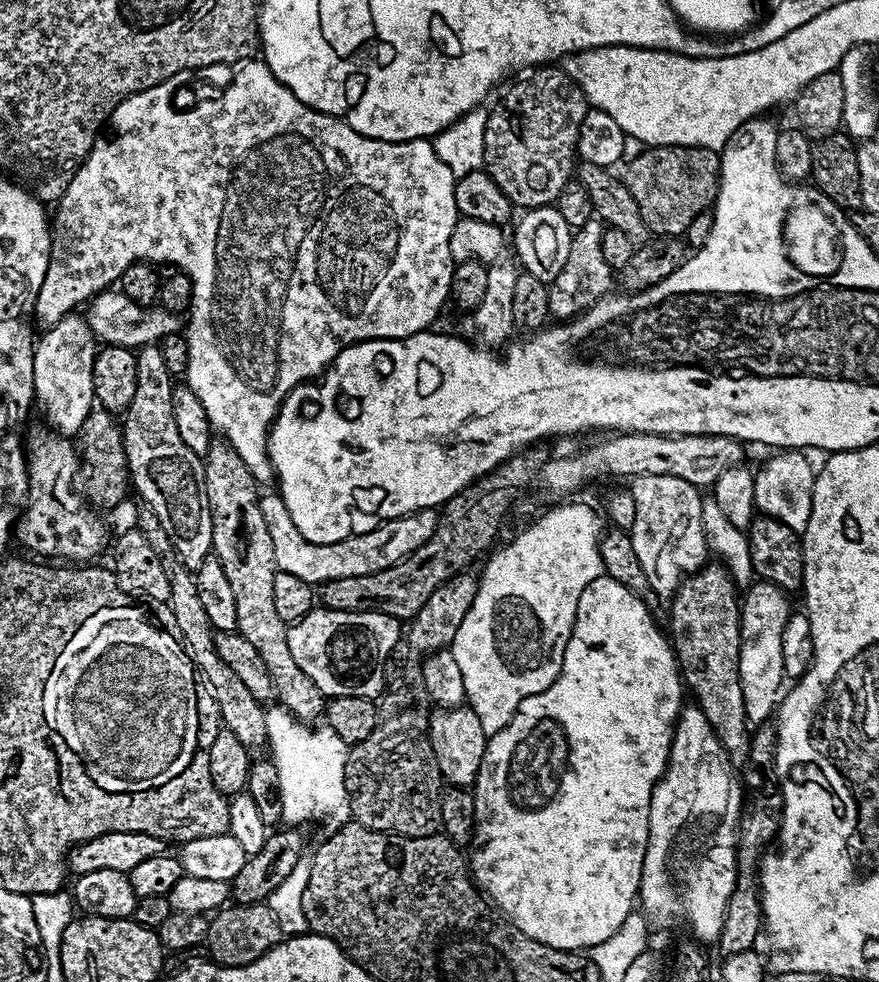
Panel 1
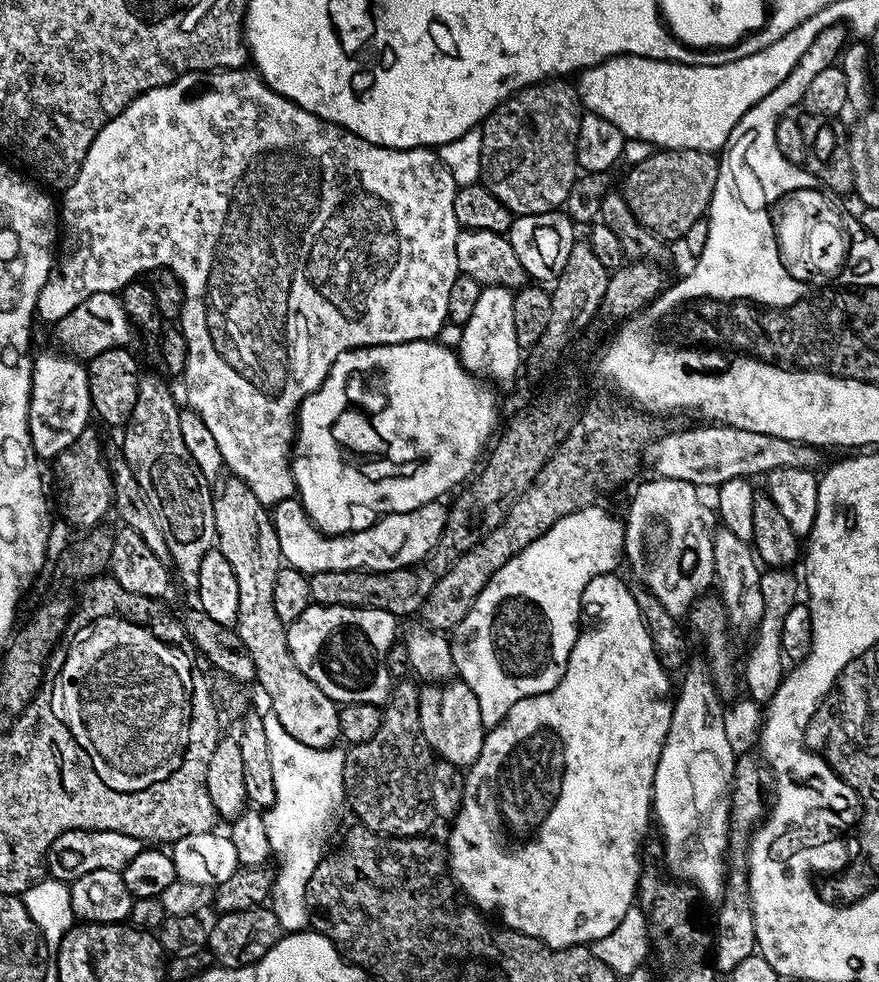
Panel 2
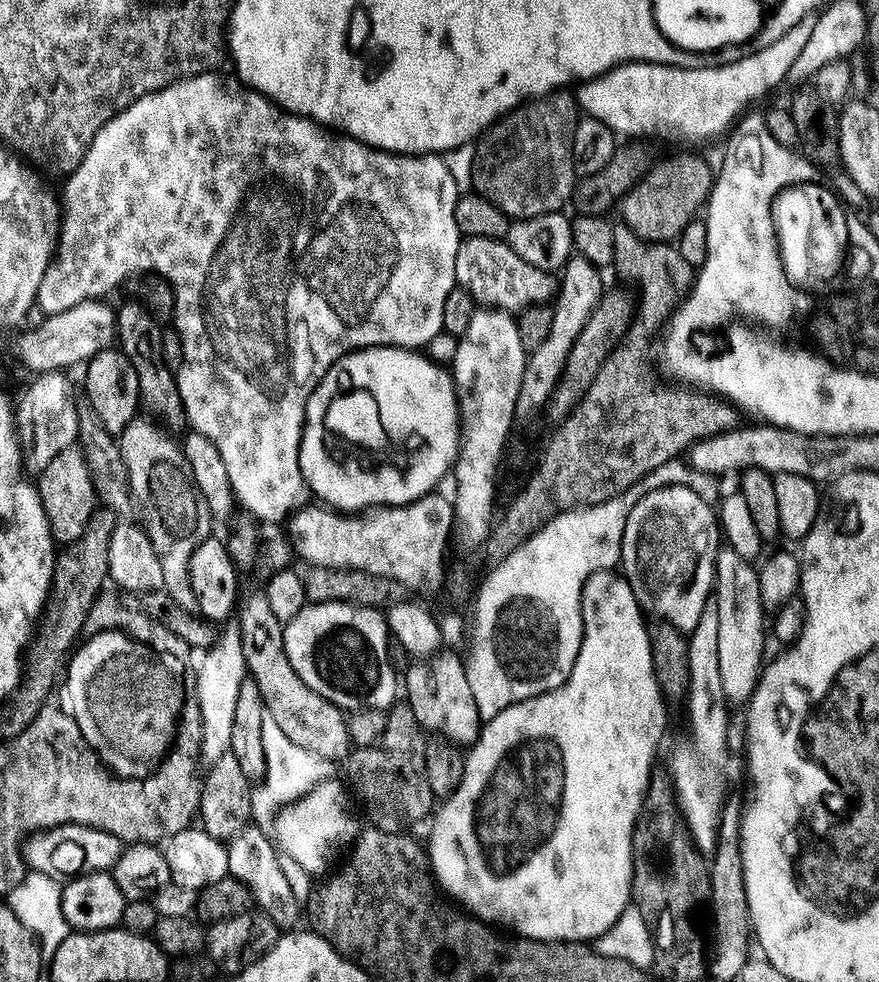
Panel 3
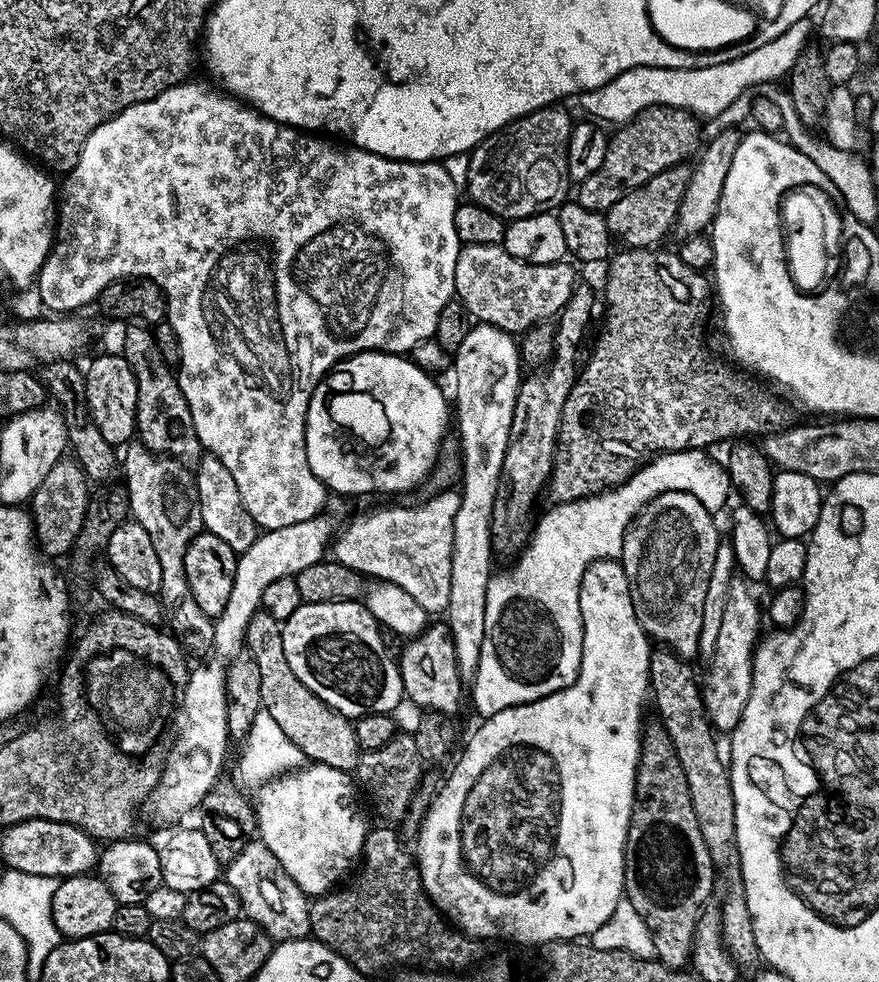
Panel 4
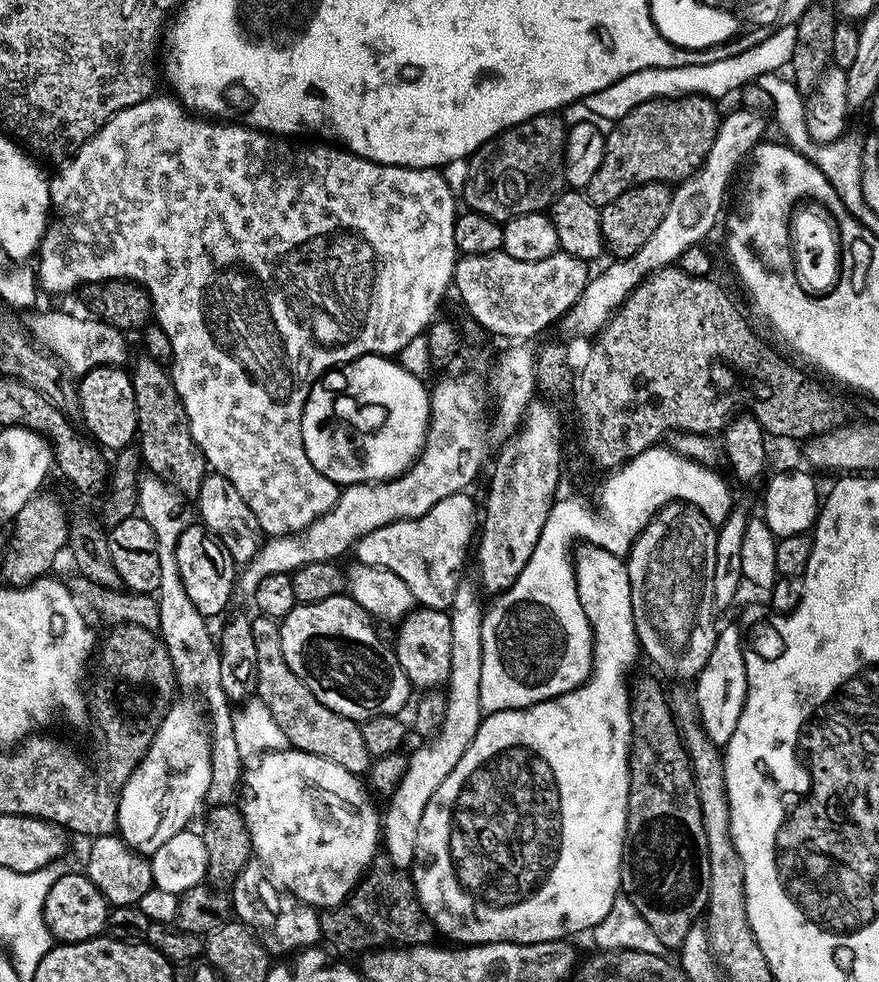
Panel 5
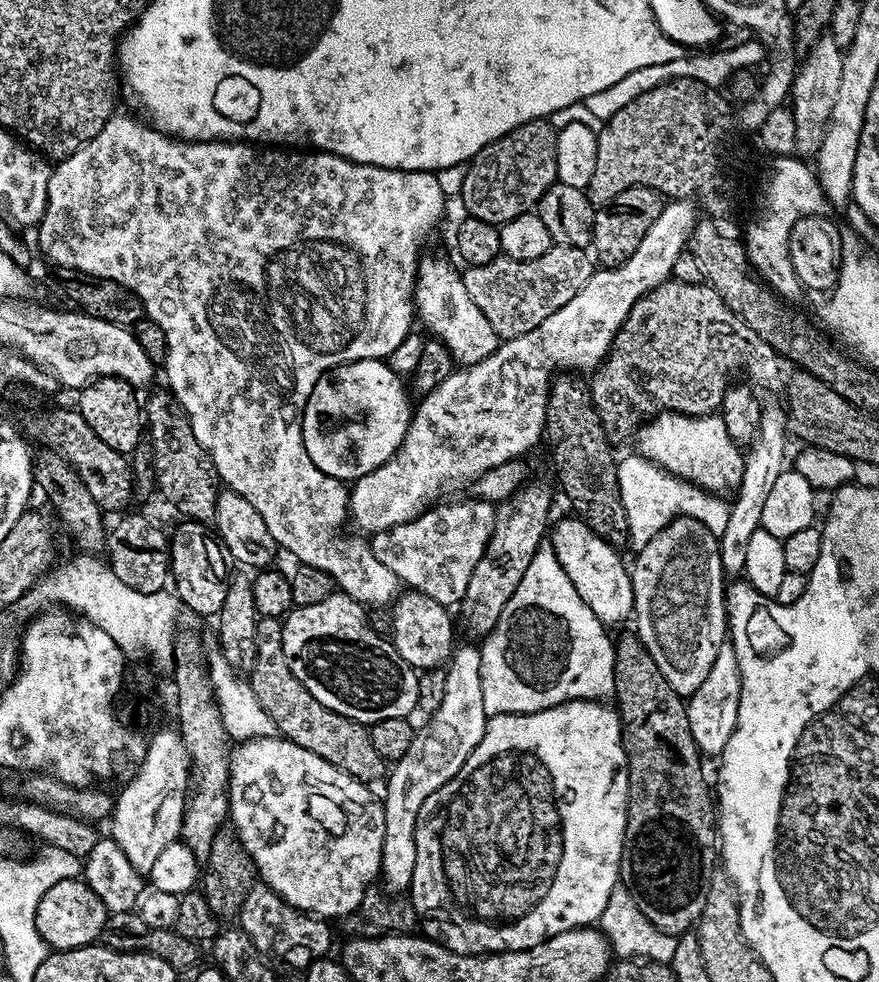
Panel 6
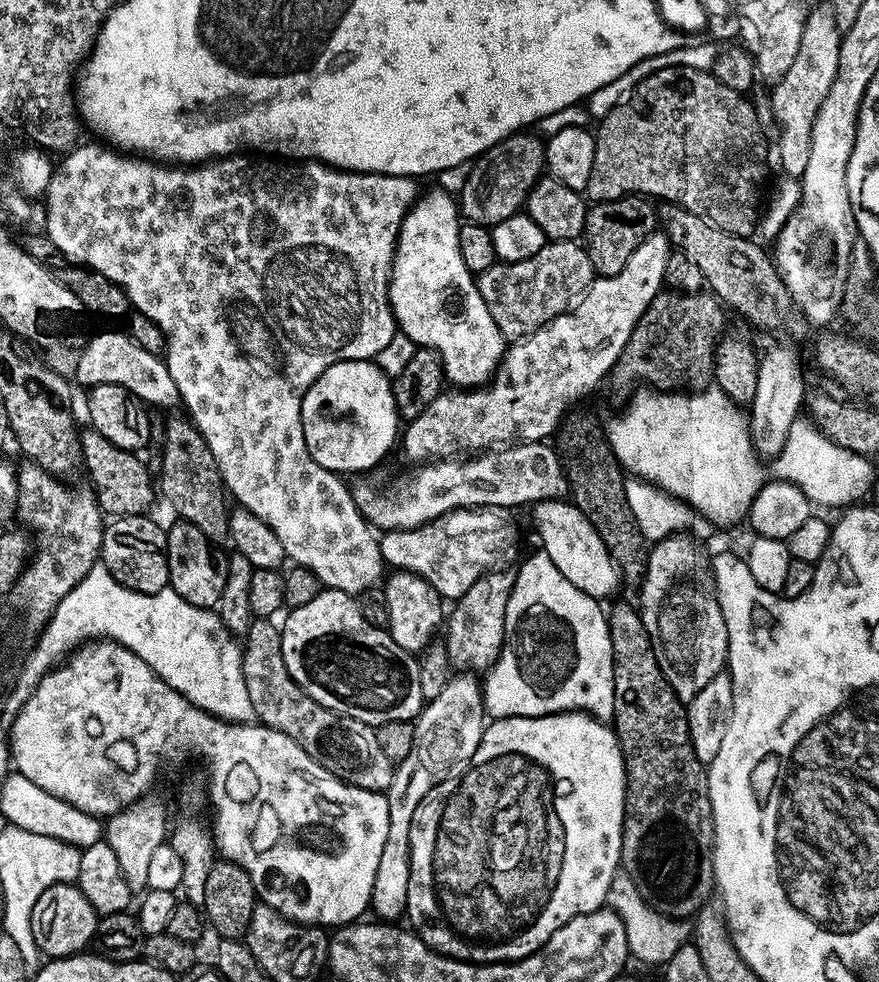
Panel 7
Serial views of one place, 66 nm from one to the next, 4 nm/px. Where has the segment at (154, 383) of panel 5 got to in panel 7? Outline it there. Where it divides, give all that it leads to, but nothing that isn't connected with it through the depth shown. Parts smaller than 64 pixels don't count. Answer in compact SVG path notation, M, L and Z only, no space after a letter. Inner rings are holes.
M169 415L166 420L165 446L162 450L162 470L158 475L158 492L172 503L179 519L190 522L206 534L213 546L228 540L229 501L226 499L224 479L216 465L210 446L187 415ZM224 496L225 500L224 501ZM228 503L228 504L227 504Z

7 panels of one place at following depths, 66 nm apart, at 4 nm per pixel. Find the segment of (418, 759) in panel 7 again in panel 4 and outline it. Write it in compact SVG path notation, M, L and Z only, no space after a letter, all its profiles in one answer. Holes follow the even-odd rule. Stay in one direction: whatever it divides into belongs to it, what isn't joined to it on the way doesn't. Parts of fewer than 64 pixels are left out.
M473 323L462 346L458 346L454 353L455 372L454 420L460 423L460 452L464 455L464 464L462 460L462 475L458 485L460 505L454 518L454 550L446 623L452 634L460 678L468 682L478 670L480 647L486 634L486 590L494 575L492 511L522 379L520 349L513 333L503 332L501 328L489 324Z

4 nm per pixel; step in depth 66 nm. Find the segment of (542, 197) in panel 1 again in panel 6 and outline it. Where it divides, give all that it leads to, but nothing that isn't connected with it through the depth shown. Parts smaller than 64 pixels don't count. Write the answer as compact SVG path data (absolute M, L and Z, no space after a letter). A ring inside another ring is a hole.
M547 119L526 122L490 142L477 156L472 157L466 170L466 182L462 182L458 197L459 203L464 203L463 211L467 215L501 226L535 209L542 194L557 183L557 129L548 124L551 123Z

